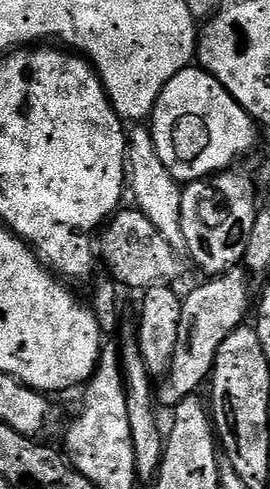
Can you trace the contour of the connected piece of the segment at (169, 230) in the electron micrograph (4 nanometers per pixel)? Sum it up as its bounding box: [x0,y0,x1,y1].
[127,126,187,254]

